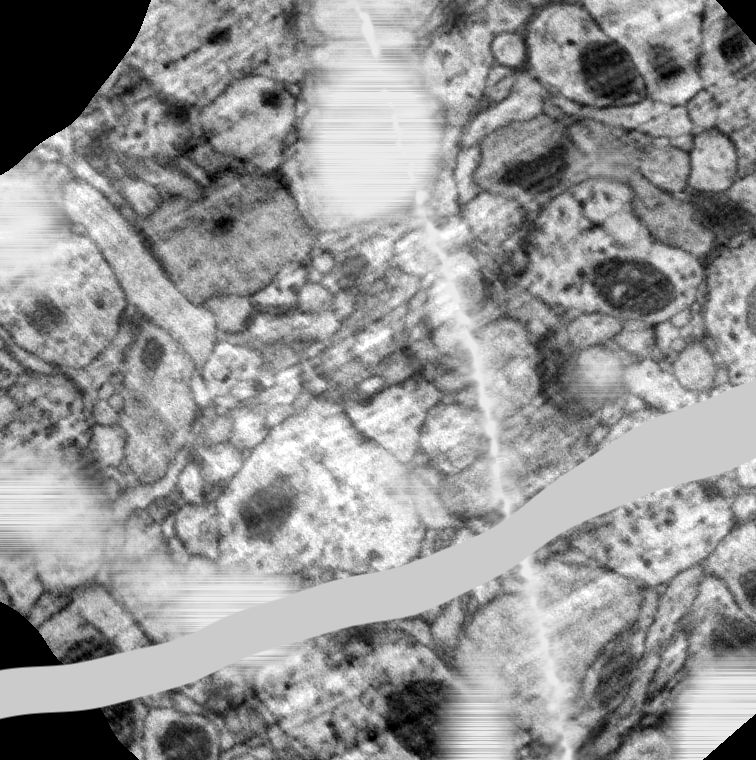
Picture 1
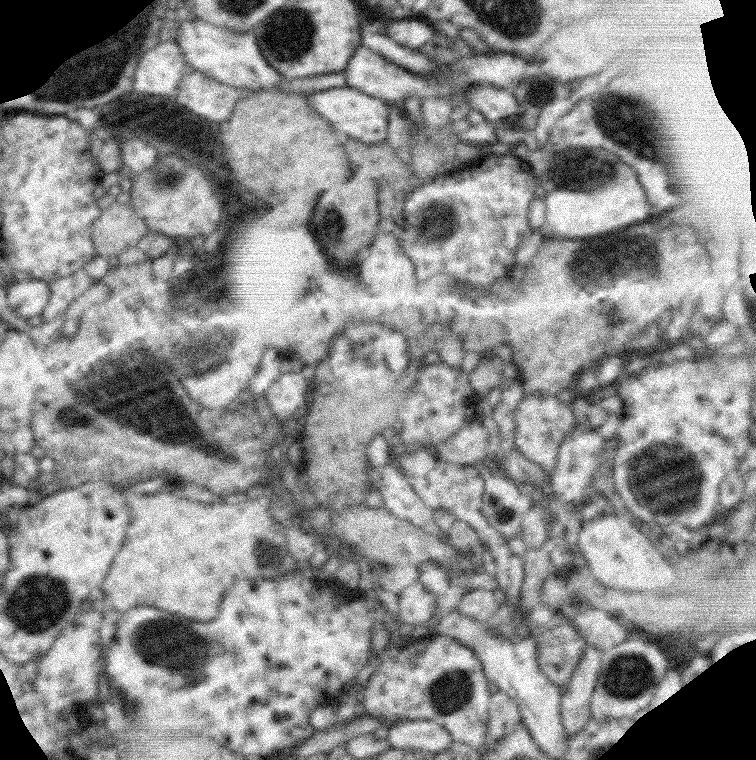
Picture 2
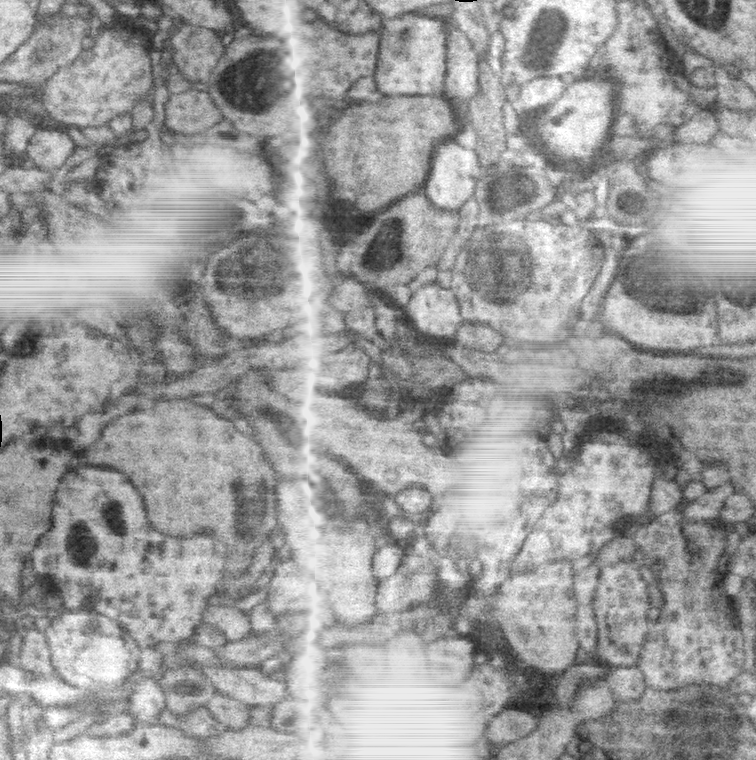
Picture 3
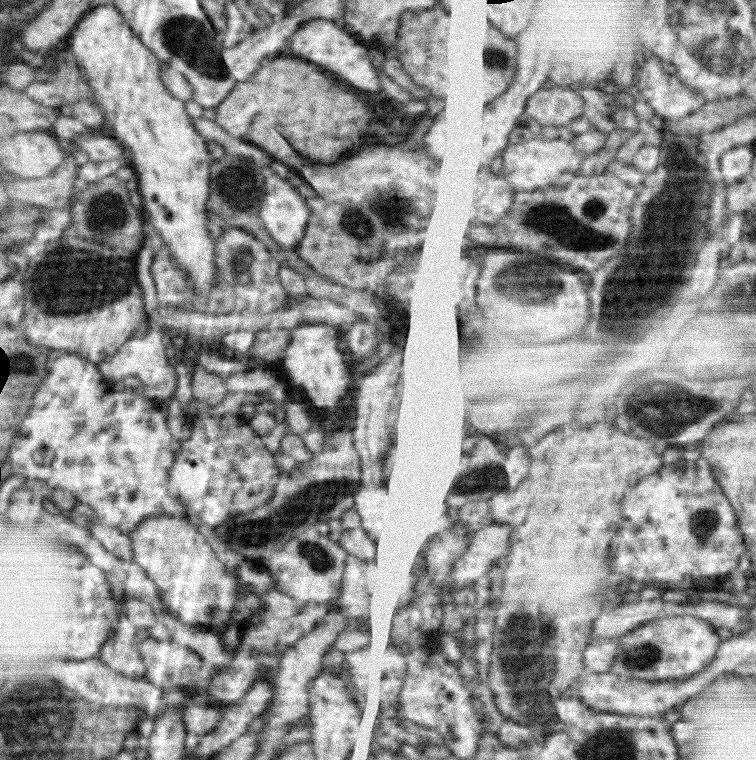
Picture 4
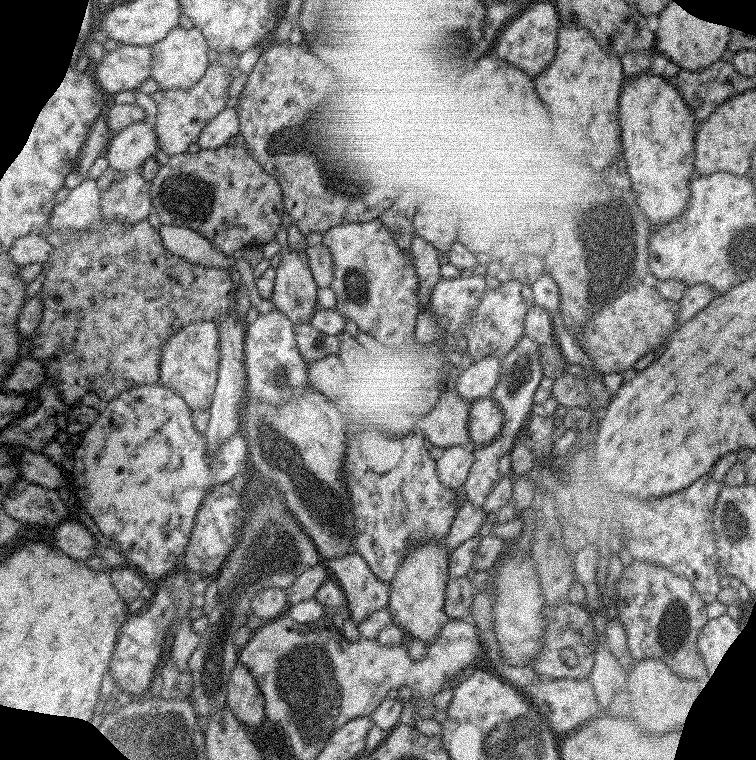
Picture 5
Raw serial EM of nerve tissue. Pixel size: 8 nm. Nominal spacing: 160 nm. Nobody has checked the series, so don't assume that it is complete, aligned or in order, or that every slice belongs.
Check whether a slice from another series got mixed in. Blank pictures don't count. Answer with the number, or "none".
5

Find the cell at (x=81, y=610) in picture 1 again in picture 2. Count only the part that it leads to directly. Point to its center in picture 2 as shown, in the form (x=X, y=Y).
(x=418, y=735)

